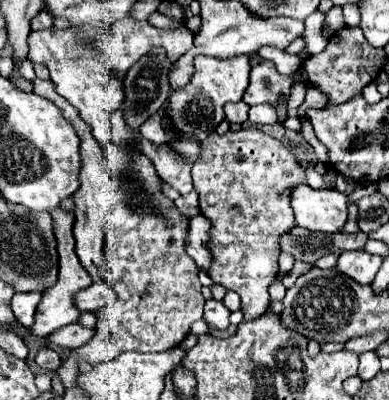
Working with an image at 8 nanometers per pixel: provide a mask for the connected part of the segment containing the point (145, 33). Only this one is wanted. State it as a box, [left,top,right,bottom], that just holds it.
[27,20,193,146]

